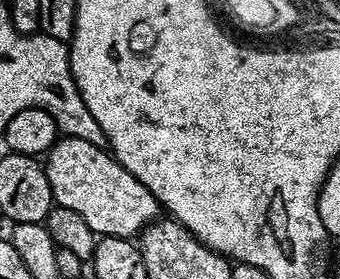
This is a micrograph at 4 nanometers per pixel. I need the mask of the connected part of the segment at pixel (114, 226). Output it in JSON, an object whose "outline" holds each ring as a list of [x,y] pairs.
{"outline":[[[82,138],[57,139],[46,154],[46,171],[53,201],[59,207],[82,214],[86,226],[90,226],[97,237],[135,237],[161,215],[162,209],[154,194],[150,194],[130,170],[122,167],[111,151],[82,142]]]}

